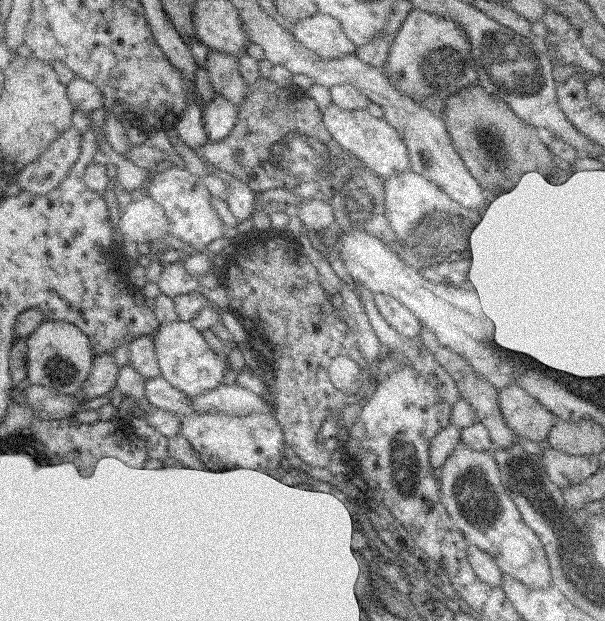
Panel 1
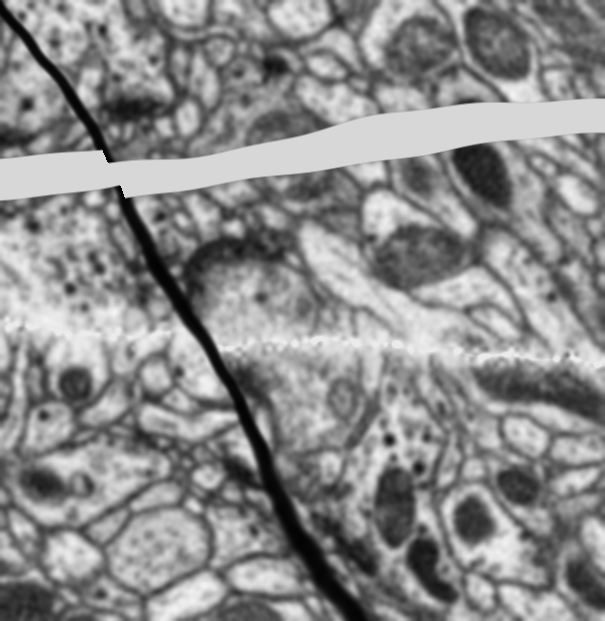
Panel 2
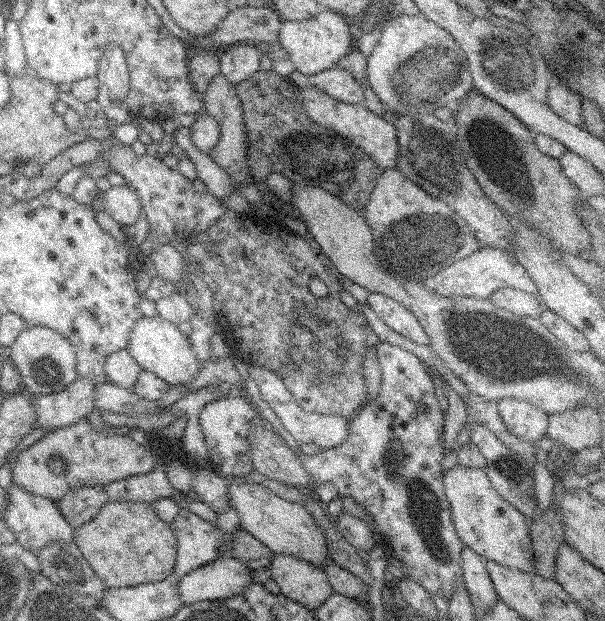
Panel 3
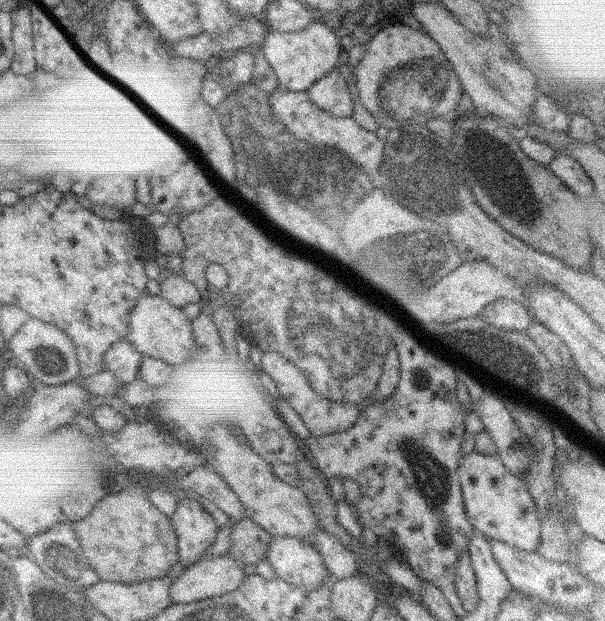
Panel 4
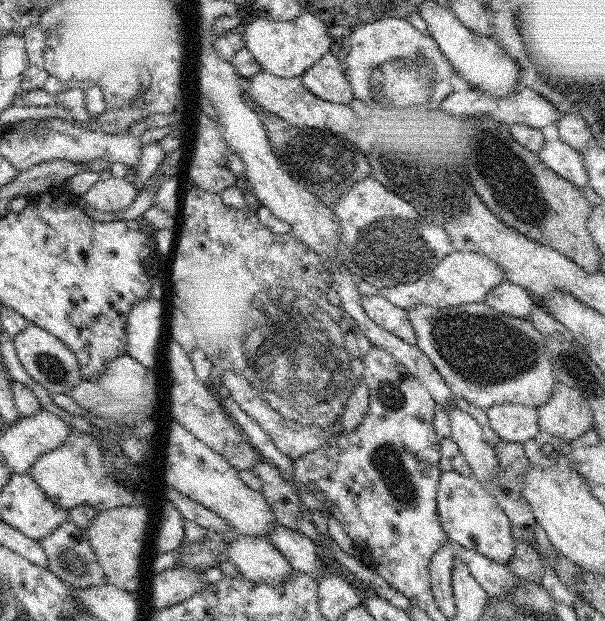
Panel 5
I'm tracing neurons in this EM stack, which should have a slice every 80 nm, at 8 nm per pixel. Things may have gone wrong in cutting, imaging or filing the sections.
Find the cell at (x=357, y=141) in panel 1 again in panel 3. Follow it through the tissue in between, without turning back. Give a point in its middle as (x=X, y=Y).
(x=377, y=139)

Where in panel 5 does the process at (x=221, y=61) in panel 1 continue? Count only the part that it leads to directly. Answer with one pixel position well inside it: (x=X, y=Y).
(x=206, y=166)

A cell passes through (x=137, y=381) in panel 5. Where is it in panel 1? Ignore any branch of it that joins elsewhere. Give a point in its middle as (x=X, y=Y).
(x=142, y=356)

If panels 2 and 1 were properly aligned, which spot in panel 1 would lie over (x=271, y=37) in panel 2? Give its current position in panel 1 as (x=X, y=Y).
(x=292, y=57)

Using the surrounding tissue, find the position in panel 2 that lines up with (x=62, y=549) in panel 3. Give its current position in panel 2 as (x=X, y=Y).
(x=80, y=572)

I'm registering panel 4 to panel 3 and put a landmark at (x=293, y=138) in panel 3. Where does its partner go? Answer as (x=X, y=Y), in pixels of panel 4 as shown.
(x=279, y=155)

